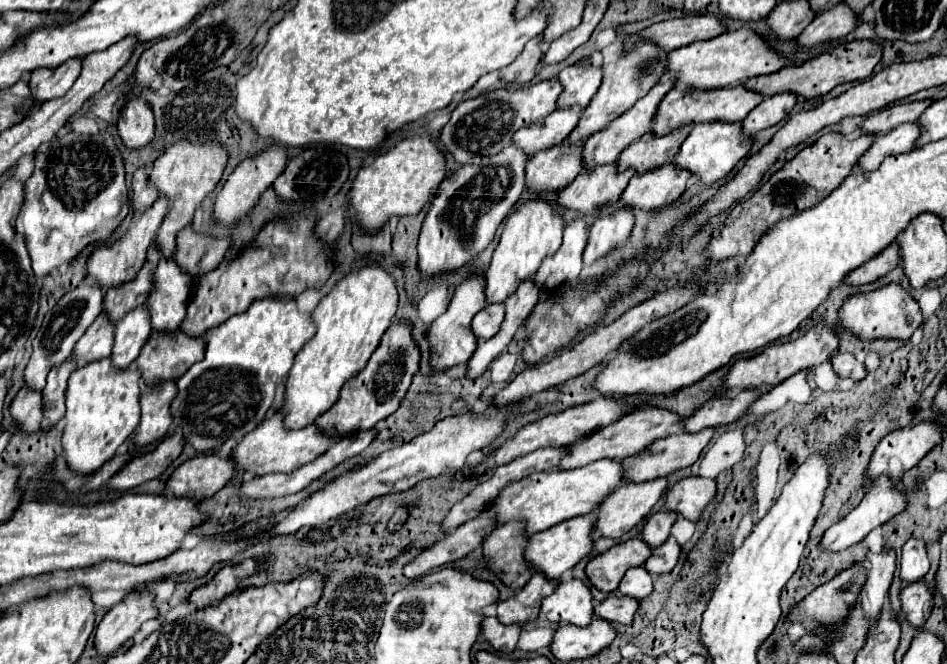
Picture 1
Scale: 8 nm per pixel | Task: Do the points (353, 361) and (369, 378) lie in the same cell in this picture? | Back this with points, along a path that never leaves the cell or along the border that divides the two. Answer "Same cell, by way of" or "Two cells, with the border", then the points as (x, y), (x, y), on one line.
Two cells, with the border (327, 413), (340, 398), (340, 391), (343, 389), (343, 386), (365, 369), (369, 358), (375, 353), (384, 333), (386, 333), (392, 323)

